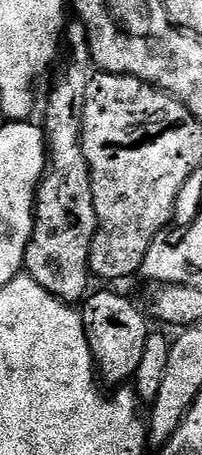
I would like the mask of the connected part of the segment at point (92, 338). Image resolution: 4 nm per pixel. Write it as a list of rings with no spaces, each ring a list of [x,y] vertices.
[[[104,287],[101,293],[89,292],[79,306],[79,321],[91,360],[99,376],[108,381],[120,381],[124,376],[135,374],[142,342],[146,337],[146,318],[137,302],[120,293],[111,293]]]

